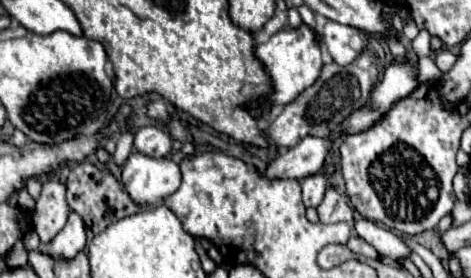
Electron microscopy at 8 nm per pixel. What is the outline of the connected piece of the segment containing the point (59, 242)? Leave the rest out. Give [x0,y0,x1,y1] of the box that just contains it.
[24,213,86,259]

